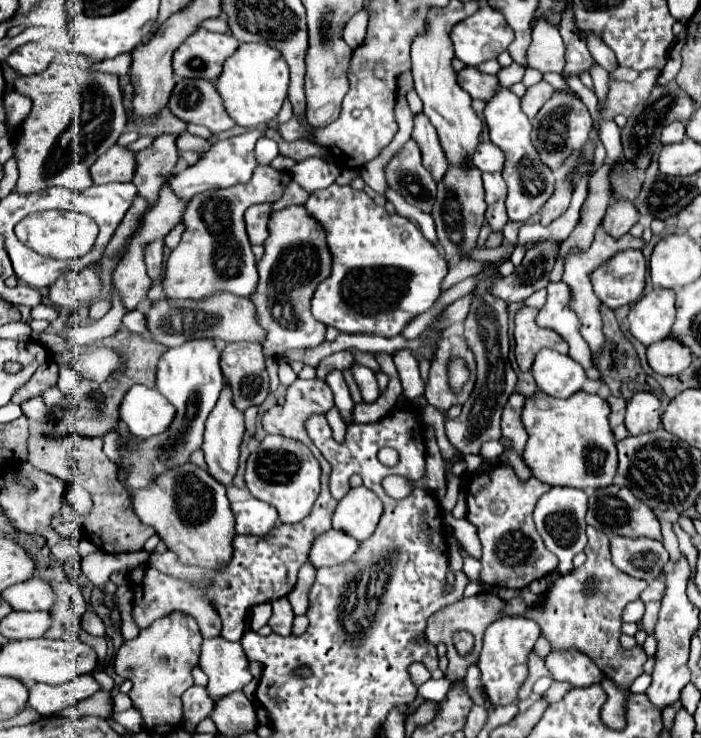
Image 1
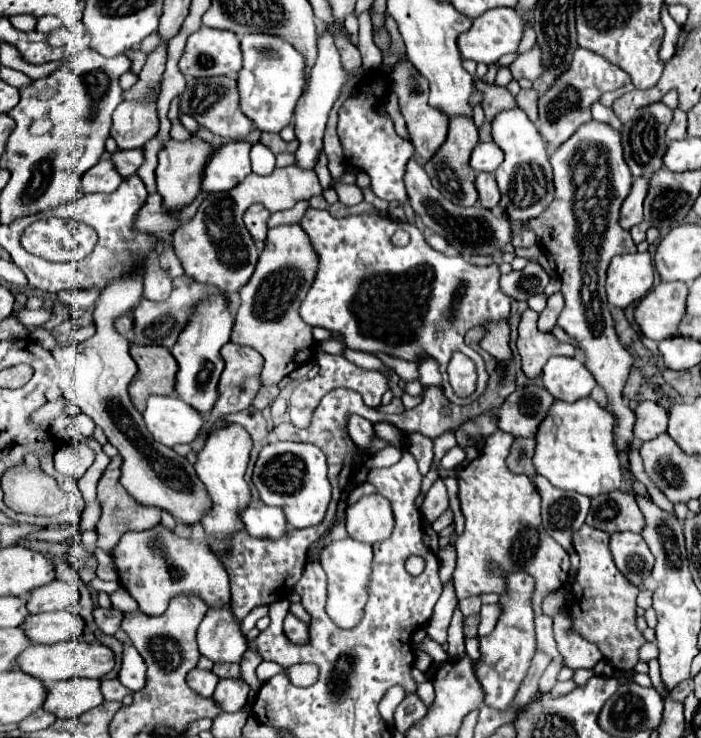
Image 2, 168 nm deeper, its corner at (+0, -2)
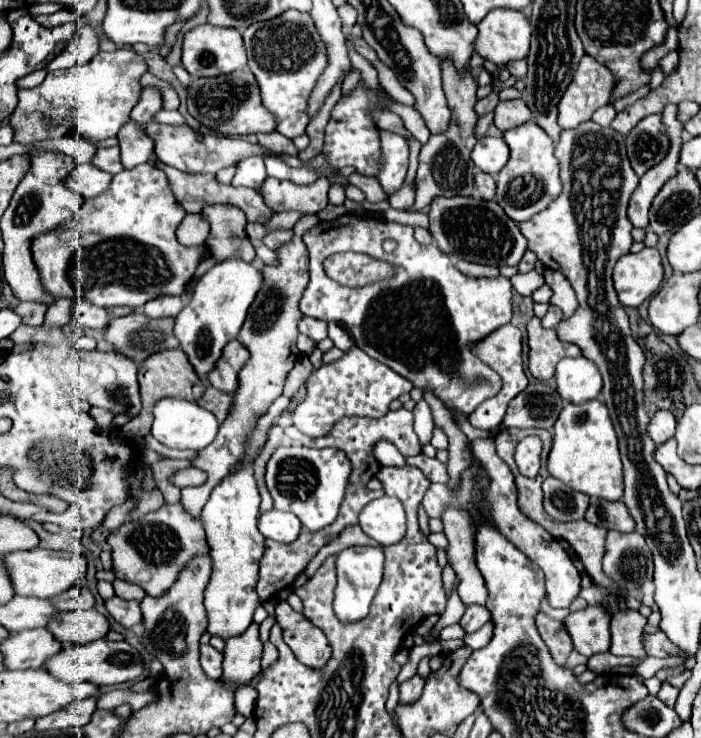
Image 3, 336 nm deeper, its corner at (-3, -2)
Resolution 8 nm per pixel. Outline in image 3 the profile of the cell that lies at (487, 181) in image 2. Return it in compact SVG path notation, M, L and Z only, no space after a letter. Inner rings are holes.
M479 171L475 175L475 185L477 185L477 189L479 189L479 193L481 193L483 199L489 201L489 199L495 197L495 179L493 179L493 175Z

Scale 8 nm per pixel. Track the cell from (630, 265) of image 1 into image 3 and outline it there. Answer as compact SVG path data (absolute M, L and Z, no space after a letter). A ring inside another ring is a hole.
M657 249L623 255L613 269L613 283L623 307L639 307L659 291L663 267Z

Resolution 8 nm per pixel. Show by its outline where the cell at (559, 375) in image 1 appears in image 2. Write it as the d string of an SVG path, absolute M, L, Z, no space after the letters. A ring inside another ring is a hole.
M550 357L542 373L546 389L554 399L574 403L596 387L594 375L586 369L580 357Z

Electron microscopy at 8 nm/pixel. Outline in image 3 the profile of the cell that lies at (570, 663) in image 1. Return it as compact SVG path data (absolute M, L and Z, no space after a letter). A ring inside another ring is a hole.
M585 607L581 611L569 613L563 619L563 625L573 641L573 649L585 657L605 653L611 645L609 633L611 615L605 607Z

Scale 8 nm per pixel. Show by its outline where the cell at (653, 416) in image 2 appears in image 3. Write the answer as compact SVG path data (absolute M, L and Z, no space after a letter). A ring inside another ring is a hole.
M667 409L655 411L647 425L647 433L657 445L665 443L667 439L671 439L675 435L675 415Z

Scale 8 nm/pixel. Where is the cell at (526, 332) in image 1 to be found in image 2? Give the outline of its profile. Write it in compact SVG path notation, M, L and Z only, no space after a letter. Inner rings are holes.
M526 309L518 325L518 351L522 357L522 371L530 379L542 373L550 357L576 355L576 349L570 343L560 343L552 333L538 331L536 321L538 321L538 313L532 309Z

